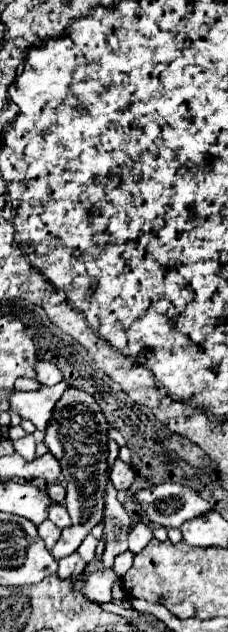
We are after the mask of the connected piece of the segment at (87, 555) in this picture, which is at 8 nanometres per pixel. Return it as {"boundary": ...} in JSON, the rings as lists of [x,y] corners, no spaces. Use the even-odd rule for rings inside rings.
{"boundary":[[[90,534],[82,544],[80,544],[80,548],[78,548],[78,554],[80,554],[80,558],[84,560],[84,562],[92,562],[94,560],[94,552],[96,552],[96,544],[98,544],[98,540]]]}

